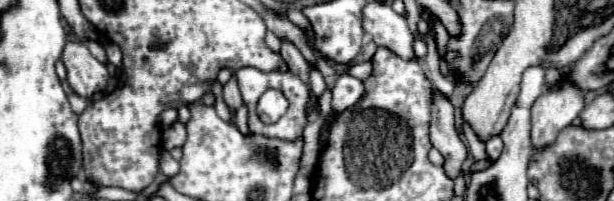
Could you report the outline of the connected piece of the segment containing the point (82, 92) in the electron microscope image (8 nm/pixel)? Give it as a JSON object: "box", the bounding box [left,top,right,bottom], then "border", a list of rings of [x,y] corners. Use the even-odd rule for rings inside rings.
{"box":[61,42,109,98],"border":[[[67,42],[61,60],[67,68],[67,82],[71,80],[73,92],[81,98],[91,98],[95,92],[105,90],[109,70],[81,42]]]}

